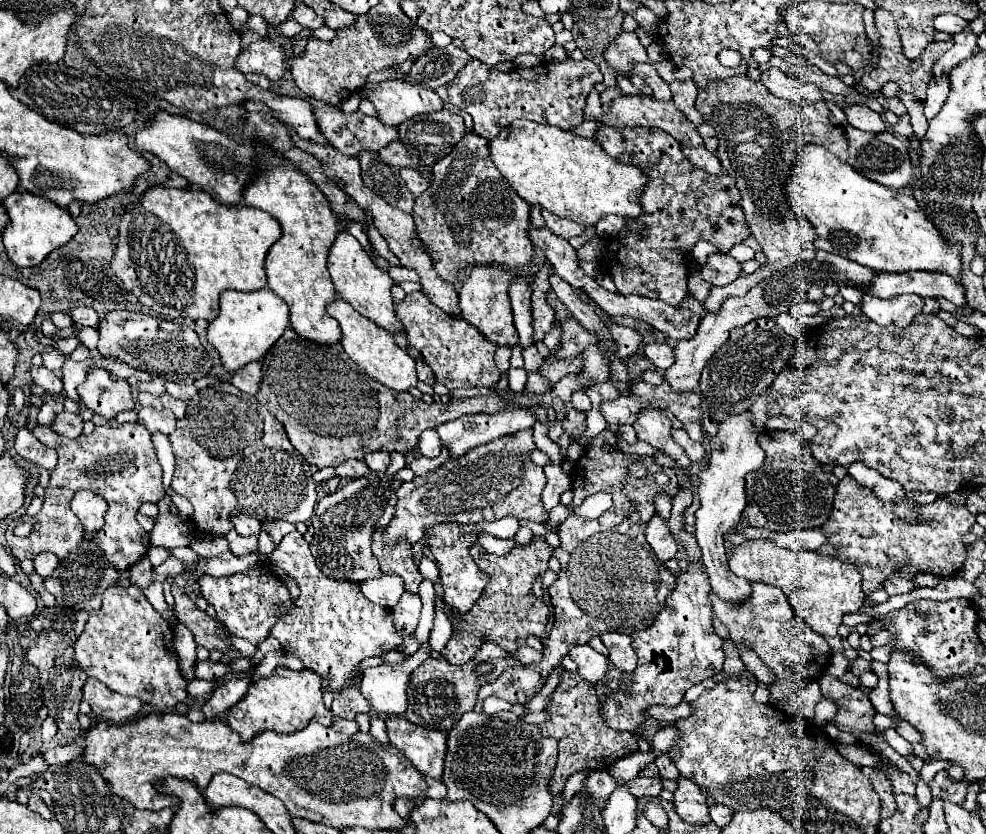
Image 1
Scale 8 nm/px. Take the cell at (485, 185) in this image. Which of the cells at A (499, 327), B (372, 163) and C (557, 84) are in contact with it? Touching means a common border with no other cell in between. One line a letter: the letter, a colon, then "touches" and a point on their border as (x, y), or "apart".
A: touches (484, 264)
B: touches (413, 205)
C: touches (480, 135)

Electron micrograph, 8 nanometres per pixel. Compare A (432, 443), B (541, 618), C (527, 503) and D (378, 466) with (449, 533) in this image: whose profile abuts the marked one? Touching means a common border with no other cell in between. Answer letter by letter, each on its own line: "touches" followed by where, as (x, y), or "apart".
A: apart
B: touches (482, 572)
C: touches (442, 523)
D: apart

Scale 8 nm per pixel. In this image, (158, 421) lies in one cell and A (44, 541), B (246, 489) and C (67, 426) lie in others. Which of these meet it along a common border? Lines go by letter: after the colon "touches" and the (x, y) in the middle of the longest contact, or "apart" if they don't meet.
A: touches (144, 427)
B: touches (175, 427)
C: apart

